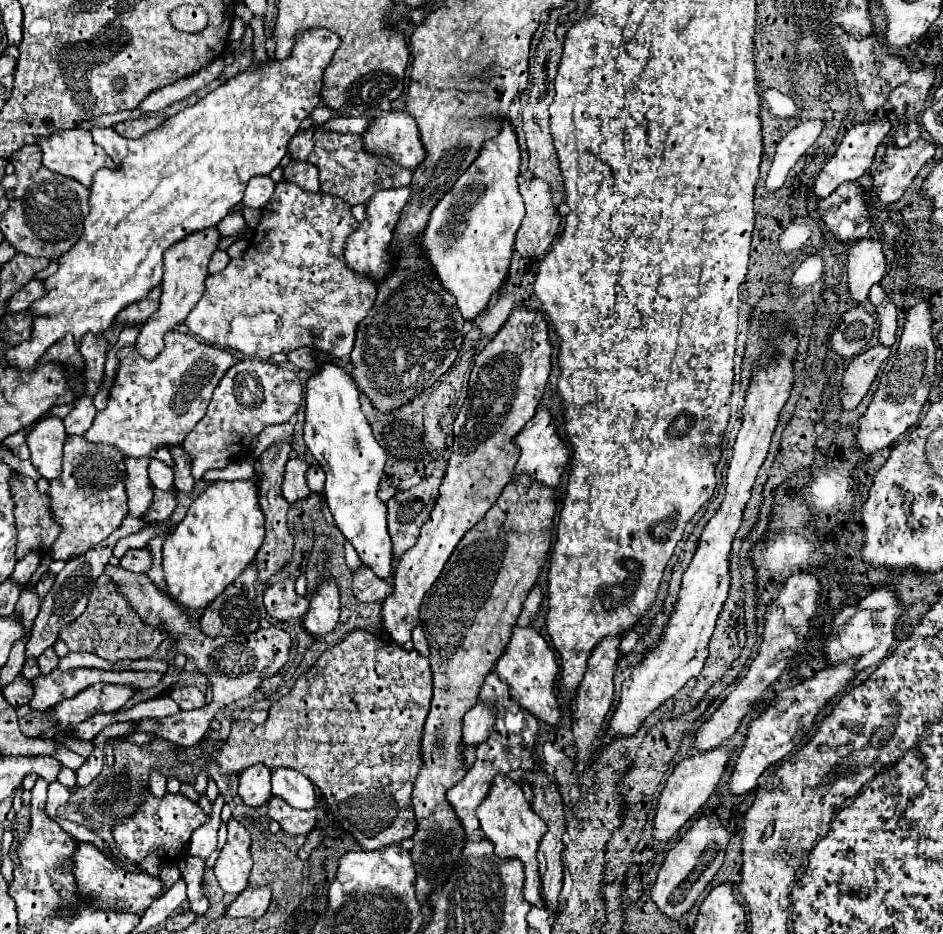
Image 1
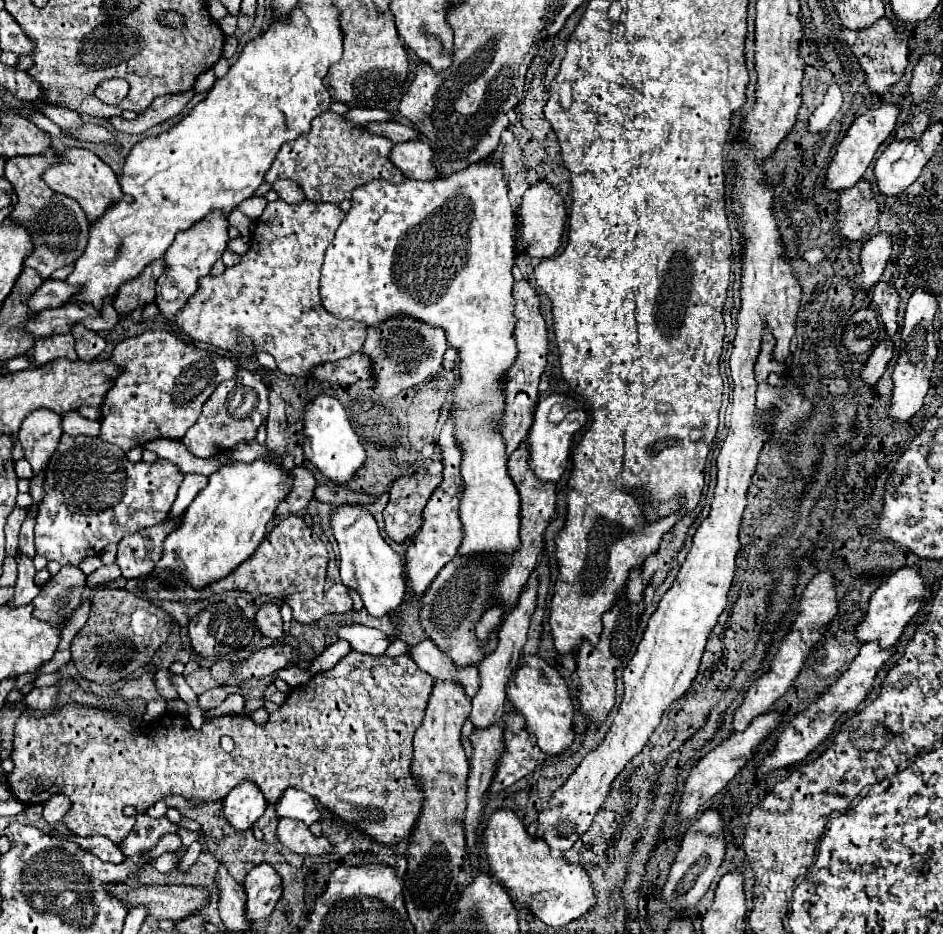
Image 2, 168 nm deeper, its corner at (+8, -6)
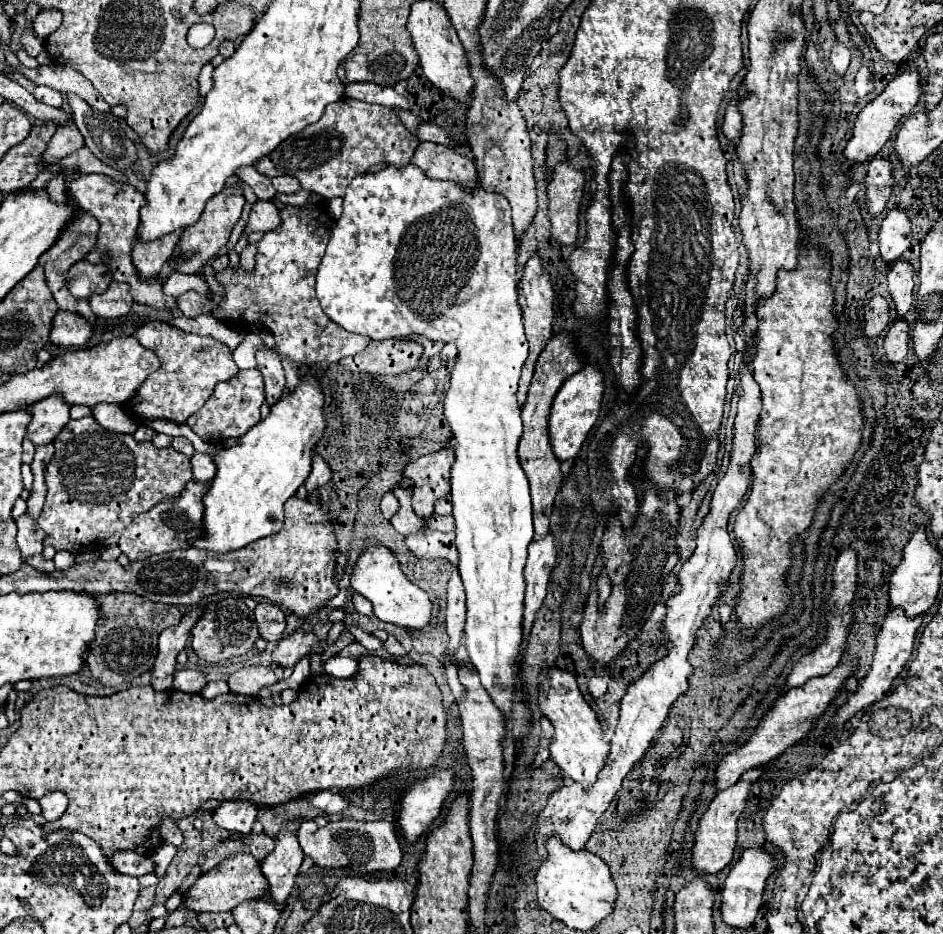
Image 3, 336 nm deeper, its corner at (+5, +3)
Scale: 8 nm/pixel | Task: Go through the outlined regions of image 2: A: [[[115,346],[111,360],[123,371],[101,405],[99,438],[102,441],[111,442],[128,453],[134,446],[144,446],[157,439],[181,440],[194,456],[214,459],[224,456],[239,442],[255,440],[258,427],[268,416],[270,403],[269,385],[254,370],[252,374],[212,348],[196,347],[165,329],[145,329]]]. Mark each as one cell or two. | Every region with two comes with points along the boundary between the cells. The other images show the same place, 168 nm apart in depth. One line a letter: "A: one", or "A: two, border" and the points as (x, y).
A: two, border (240, 368), (232, 377), (222, 381), (213, 390), (201, 407), (197, 419), (181, 439)

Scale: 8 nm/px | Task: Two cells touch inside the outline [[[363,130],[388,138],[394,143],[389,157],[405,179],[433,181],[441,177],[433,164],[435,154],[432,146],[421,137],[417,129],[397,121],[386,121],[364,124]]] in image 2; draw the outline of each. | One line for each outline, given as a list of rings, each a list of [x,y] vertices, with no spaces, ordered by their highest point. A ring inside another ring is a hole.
[[[397,121],[372,122],[363,125],[367,133],[388,138],[392,143],[409,142],[421,139],[417,129],[405,126]]]
[[[421,138],[394,143],[389,157],[405,179],[433,181],[441,177],[433,164],[434,155],[432,146]]]

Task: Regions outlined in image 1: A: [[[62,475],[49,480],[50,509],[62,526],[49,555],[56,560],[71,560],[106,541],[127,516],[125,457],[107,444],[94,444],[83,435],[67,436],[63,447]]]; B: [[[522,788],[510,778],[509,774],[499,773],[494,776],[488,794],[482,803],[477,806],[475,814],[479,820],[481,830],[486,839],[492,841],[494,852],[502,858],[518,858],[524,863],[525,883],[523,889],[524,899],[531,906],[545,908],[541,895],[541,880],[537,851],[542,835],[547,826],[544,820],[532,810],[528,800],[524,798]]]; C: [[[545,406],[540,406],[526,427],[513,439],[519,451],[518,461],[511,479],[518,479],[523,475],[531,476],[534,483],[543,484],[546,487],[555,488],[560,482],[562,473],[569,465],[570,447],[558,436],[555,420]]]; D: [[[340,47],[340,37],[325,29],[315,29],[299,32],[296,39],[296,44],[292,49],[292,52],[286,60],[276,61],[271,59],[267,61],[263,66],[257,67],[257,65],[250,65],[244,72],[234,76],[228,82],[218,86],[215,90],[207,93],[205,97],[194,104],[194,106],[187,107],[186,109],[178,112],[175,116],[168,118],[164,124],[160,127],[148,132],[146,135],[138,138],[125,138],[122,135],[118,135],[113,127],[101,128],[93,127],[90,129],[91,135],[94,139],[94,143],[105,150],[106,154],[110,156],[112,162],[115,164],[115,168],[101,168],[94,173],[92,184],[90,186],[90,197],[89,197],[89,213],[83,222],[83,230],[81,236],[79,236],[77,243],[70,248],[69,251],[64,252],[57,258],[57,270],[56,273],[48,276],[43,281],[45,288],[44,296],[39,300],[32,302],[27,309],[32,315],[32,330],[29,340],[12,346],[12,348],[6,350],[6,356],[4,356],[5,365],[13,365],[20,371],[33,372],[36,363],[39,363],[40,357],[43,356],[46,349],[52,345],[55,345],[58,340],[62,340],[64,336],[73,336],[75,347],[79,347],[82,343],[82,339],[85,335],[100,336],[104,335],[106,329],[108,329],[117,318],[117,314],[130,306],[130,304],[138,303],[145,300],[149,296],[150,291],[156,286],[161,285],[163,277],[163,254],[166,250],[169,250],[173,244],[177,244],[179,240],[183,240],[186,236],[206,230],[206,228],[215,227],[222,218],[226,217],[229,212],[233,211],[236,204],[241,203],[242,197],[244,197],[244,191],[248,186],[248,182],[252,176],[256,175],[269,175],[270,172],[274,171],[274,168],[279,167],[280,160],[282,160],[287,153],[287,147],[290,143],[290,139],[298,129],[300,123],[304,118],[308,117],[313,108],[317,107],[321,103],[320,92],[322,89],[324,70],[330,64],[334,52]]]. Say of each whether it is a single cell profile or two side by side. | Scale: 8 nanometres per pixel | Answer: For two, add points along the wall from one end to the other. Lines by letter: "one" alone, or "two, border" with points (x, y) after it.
A: one
B: one
C: one
D: one

